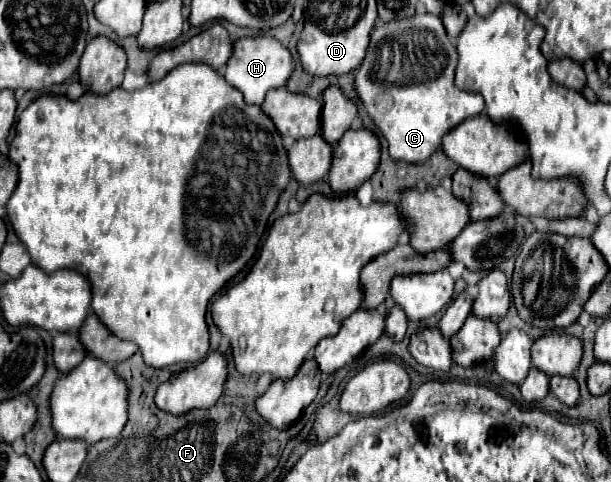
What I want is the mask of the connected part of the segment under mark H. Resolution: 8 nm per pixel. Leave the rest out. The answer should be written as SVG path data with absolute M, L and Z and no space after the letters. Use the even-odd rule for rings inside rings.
M259 34L259 36L239 38L235 42L233 56L227 62L225 78L231 86L235 86L245 96L247 104L261 104L265 94L271 88L281 88L287 84L293 70L295 70L295 60L293 60L293 54L289 52L289 48L269 34Z

